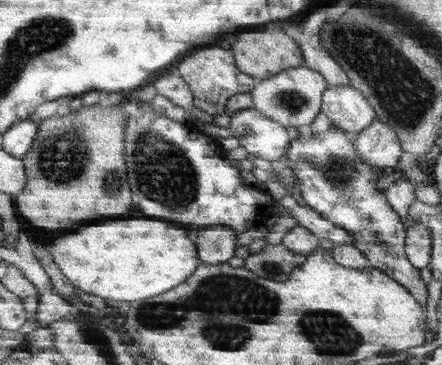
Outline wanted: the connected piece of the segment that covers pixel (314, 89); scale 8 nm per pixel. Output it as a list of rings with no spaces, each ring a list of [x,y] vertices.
[[[305,66],[292,68],[285,72],[273,75],[269,79],[257,81],[255,89],[251,92],[253,97],[253,110],[263,113],[265,117],[282,123],[286,128],[309,125],[315,117],[322,113],[324,93],[330,89],[329,81],[317,73],[316,70]]]

